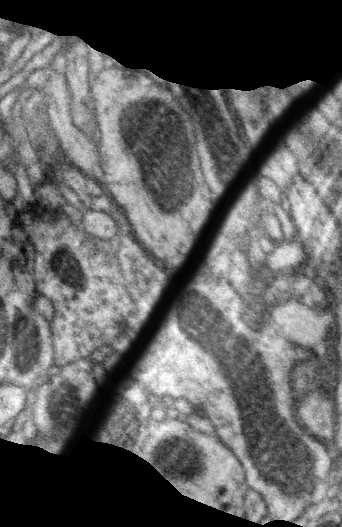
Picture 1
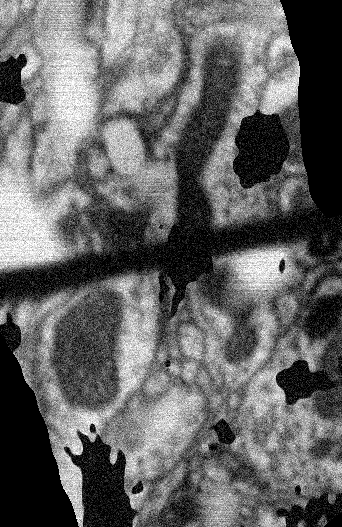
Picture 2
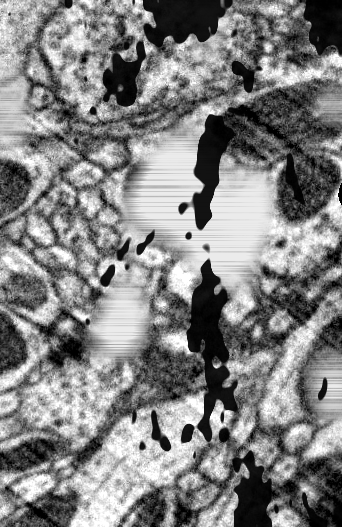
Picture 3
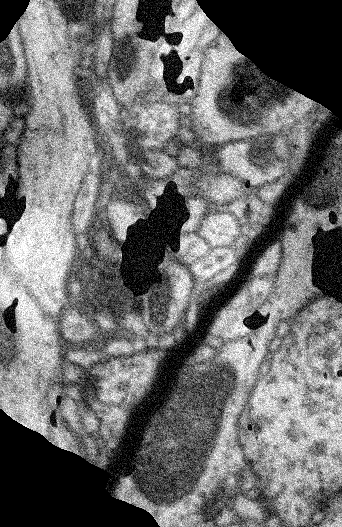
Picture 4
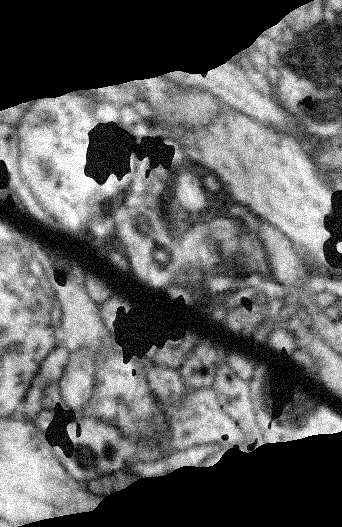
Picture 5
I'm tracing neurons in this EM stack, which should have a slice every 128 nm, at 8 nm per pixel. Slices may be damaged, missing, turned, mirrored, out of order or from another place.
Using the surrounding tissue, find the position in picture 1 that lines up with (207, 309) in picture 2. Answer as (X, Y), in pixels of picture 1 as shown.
(109, 255)

